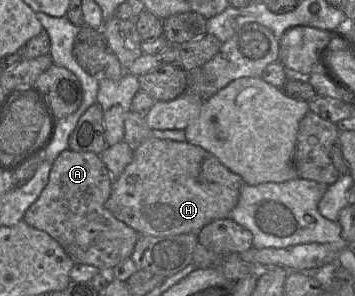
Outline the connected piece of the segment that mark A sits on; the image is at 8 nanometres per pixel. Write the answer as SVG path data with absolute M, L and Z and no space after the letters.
M67 149L54 160L47 185L26 210L23 221L48 233L75 264L111 271L115 265L131 257L138 239L138 233L115 218L105 206L113 180L100 155Z

